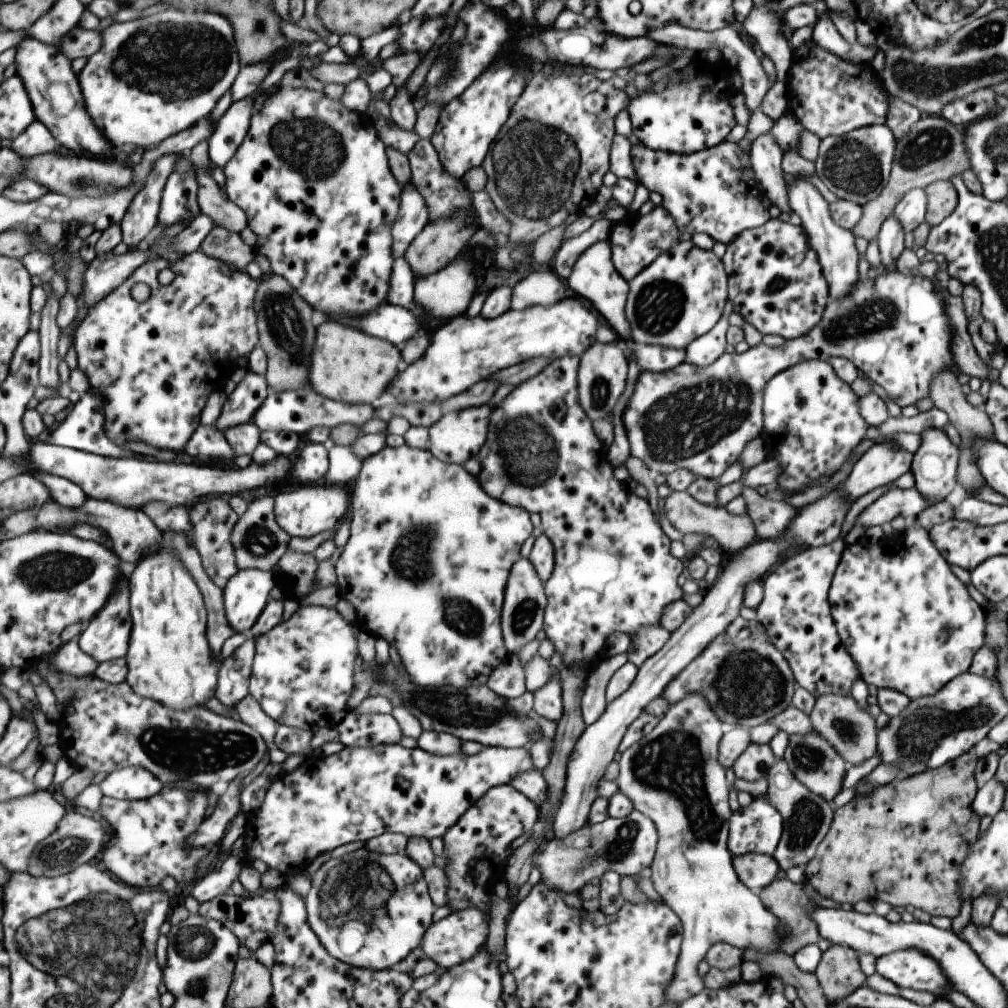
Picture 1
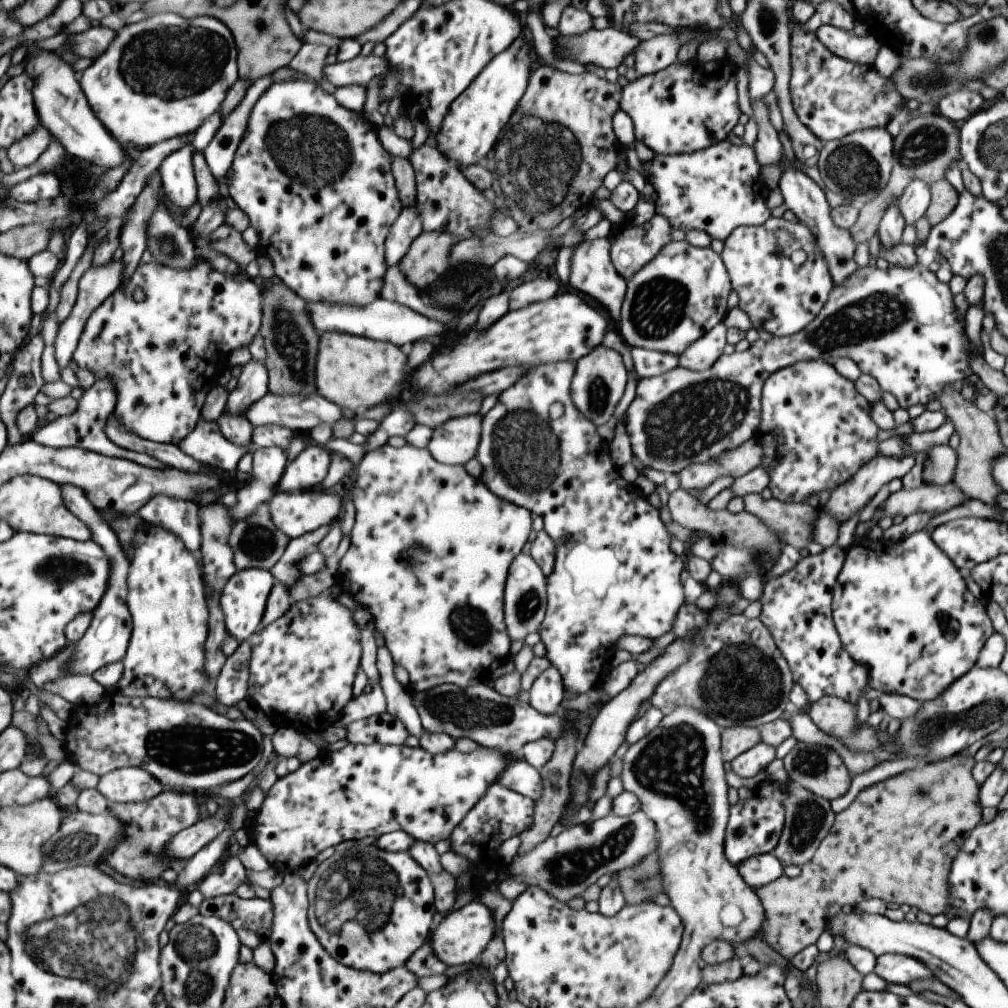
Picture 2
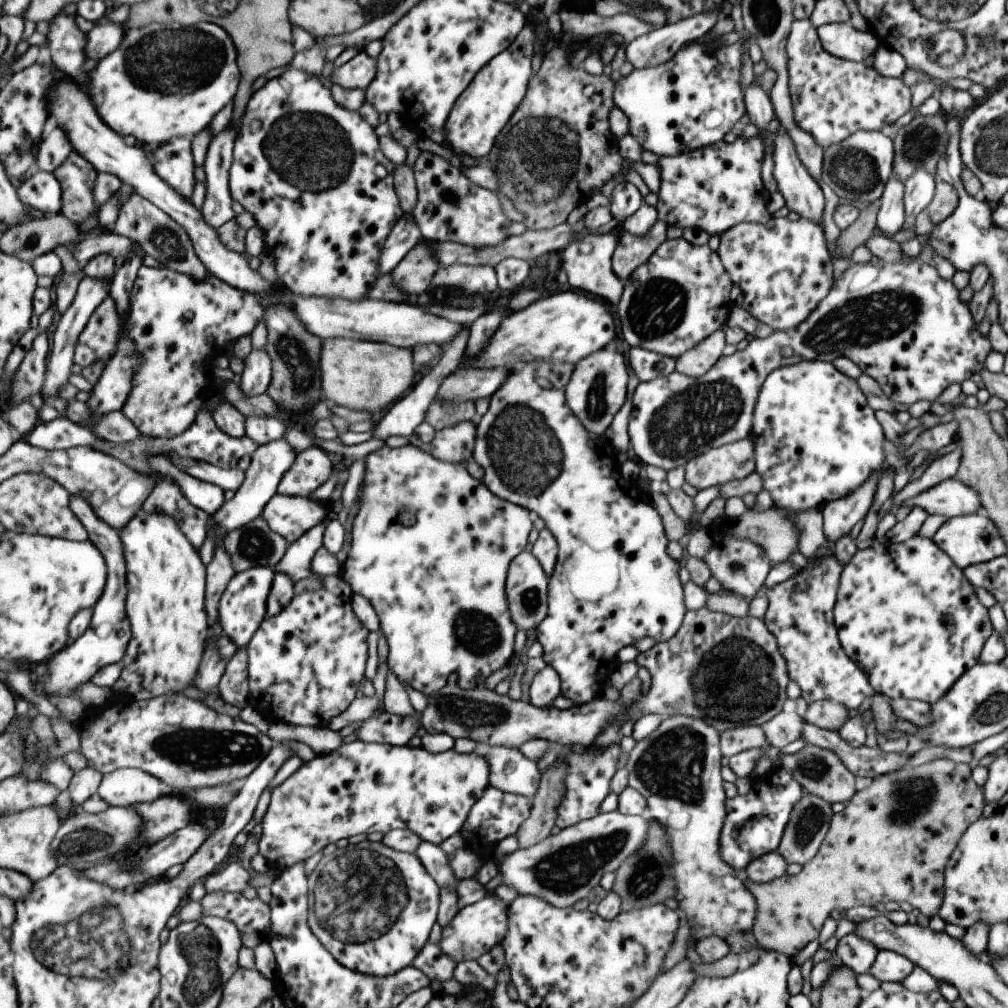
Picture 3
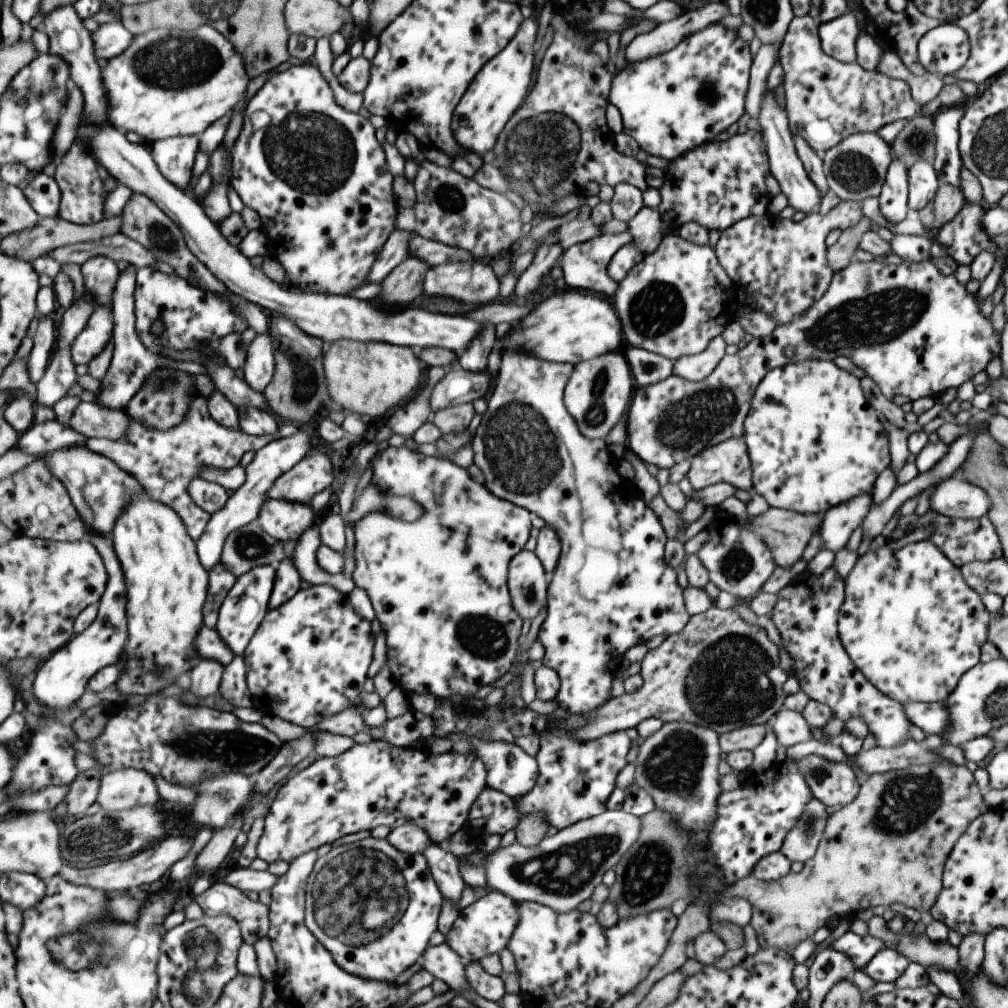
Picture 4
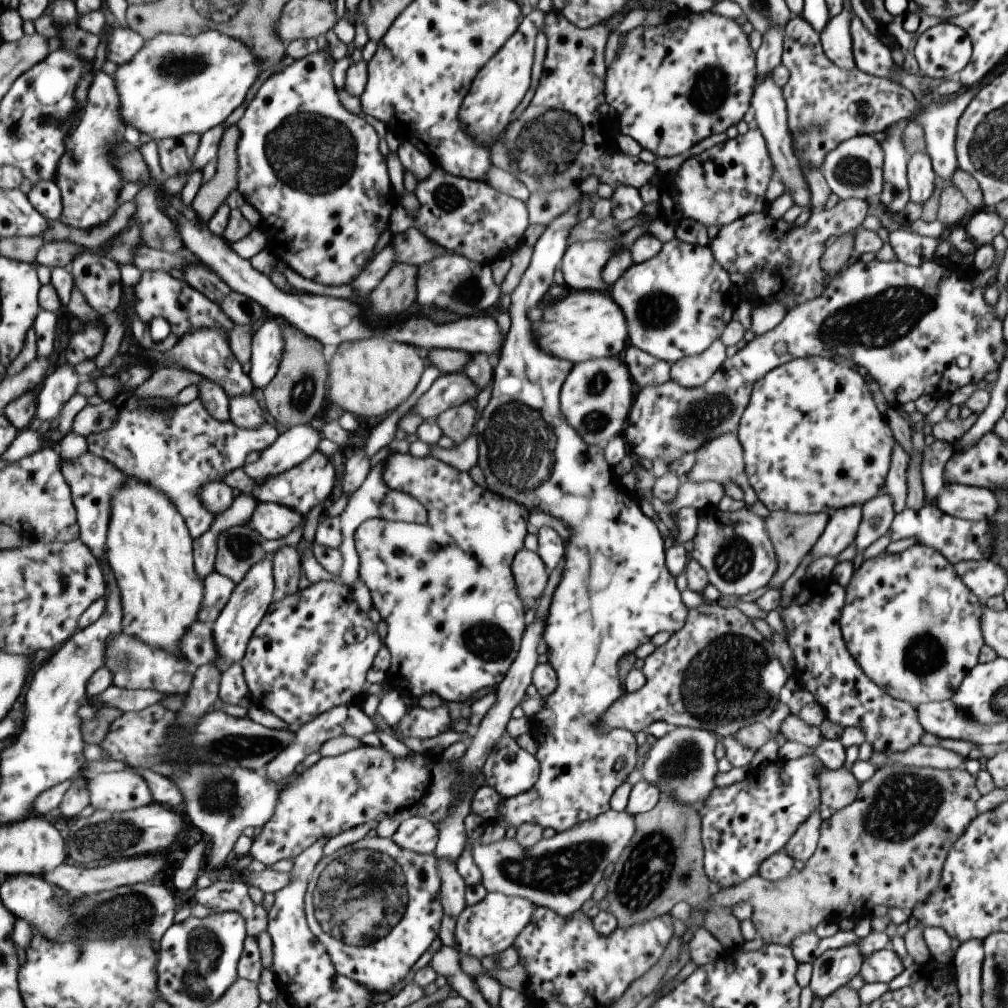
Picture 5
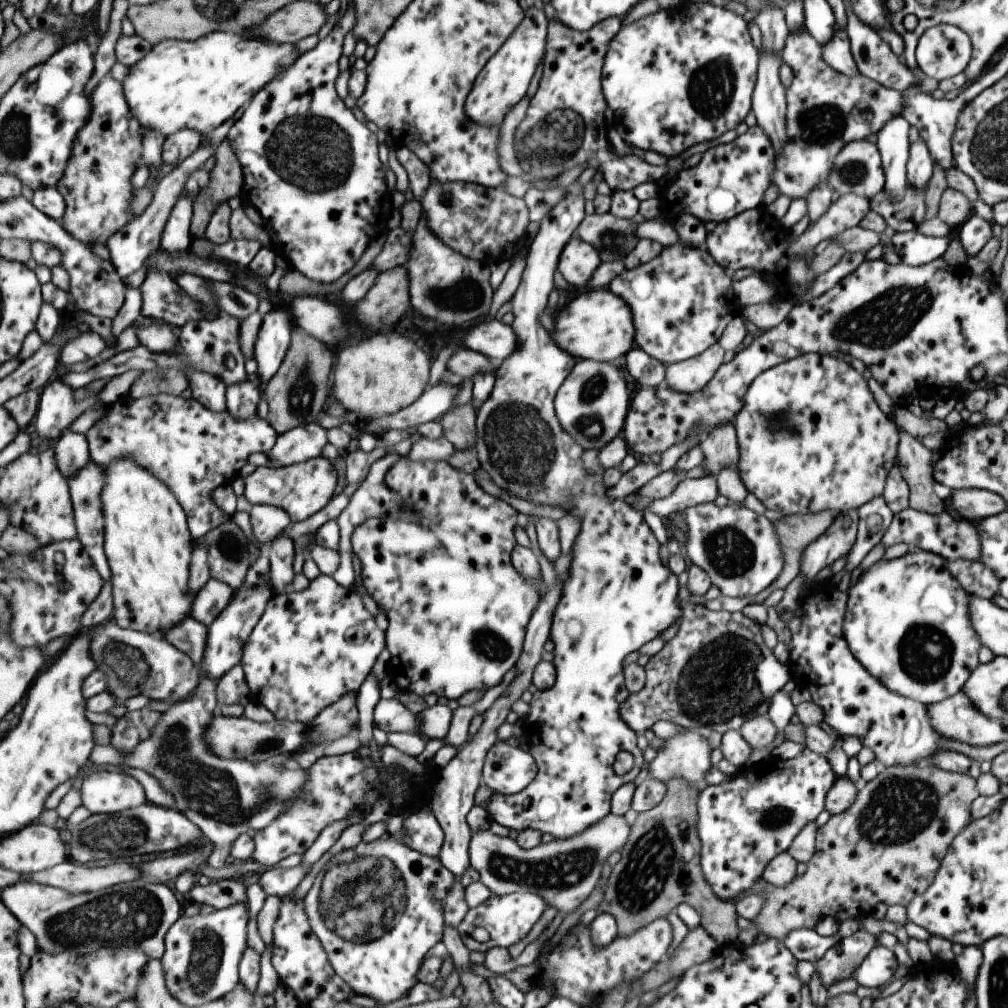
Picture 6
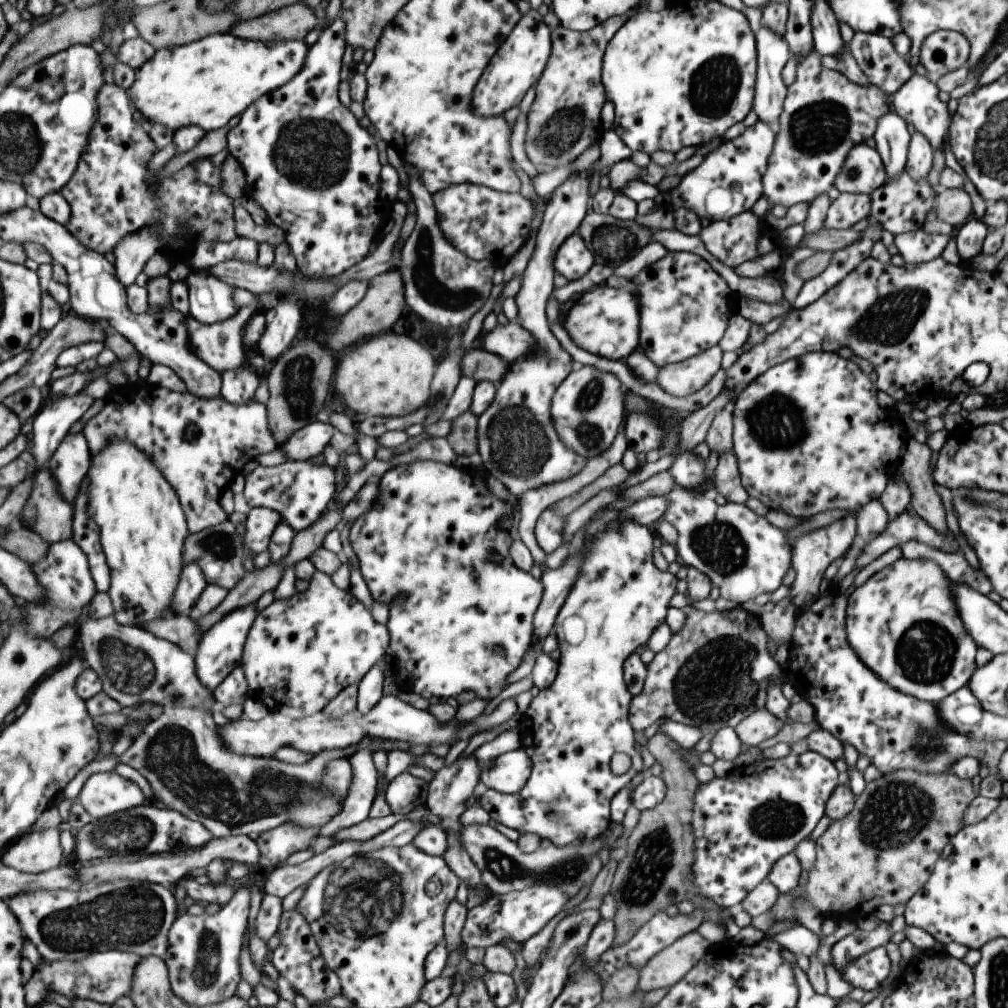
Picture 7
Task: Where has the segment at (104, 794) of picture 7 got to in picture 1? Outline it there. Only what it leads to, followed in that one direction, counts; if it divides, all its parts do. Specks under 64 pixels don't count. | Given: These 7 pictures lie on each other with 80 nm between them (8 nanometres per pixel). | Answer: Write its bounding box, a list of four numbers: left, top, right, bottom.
[100,766,164,801]

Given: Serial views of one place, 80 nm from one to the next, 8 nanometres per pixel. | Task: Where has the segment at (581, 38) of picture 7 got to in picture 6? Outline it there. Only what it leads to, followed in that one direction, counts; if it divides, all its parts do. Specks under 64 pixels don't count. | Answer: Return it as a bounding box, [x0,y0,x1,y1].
[514,14,667,191]

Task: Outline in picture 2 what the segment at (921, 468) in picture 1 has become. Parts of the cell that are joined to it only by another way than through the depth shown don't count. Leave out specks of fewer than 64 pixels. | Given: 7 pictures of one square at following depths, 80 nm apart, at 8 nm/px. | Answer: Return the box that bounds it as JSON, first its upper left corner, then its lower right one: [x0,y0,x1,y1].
[921,444,956,487]

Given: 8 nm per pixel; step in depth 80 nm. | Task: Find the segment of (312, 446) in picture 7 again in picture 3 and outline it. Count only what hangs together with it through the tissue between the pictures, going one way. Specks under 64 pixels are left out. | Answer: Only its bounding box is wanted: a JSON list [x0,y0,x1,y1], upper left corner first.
[200,439,297,566]

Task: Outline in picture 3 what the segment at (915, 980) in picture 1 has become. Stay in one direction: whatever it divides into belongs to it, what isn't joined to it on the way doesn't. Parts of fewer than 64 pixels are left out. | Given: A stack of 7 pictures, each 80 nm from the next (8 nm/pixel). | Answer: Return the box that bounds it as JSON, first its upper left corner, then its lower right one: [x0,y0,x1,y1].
[869,951,914,983]

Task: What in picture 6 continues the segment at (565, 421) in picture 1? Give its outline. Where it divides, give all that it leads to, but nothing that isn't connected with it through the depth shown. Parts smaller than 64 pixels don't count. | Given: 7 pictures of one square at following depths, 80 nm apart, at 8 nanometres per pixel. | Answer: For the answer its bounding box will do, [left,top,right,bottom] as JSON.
[475,182,681,839]

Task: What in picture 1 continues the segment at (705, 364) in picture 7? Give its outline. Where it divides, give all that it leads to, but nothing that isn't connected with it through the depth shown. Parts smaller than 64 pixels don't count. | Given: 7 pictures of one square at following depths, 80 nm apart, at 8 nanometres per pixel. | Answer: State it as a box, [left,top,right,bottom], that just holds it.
[683,300,732,367]

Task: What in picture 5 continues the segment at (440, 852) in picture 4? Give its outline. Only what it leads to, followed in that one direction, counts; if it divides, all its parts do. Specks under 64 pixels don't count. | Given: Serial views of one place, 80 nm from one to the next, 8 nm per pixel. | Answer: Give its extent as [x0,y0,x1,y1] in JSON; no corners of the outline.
[437,857,468,920]

